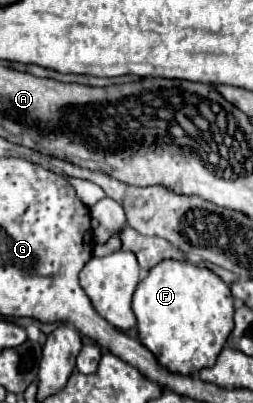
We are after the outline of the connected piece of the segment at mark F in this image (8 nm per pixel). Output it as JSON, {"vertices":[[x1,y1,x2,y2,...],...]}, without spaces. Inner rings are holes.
{"vertices":[[164,259,148,271,132,295,138,337,172,373,194,375,216,363,234,325,232,301,230,287,214,271,188,261]]}

